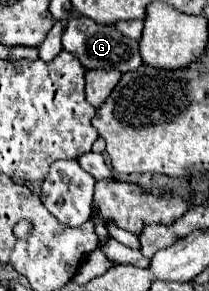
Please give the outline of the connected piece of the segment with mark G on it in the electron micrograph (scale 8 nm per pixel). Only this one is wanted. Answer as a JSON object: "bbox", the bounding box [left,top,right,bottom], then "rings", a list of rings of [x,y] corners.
{"bbox":[62,17,142,73],"rings":[[[72,17],[62,35],[64,51],[76,55],[86,69],[118,69],[120,73],[130,73],[142,65],[138,41],[124,37],[116,27],[98,25],[88,17]]]}

